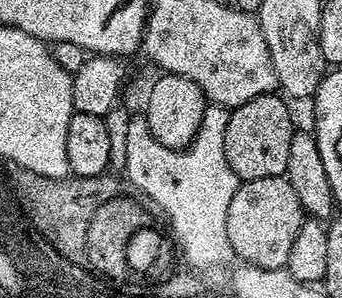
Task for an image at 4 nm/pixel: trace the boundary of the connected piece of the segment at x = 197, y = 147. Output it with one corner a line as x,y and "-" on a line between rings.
205,105
202,124
192,143
183,150
157,142
143,116
130,119
124,130
127,181
168,217
170,234
180,234
188,258
200,262
200,266
208,266
208,262
228,262
230,240
226,236
226,212
241,183
234,168
230,168
230,160
226,160
229,113
227,106

